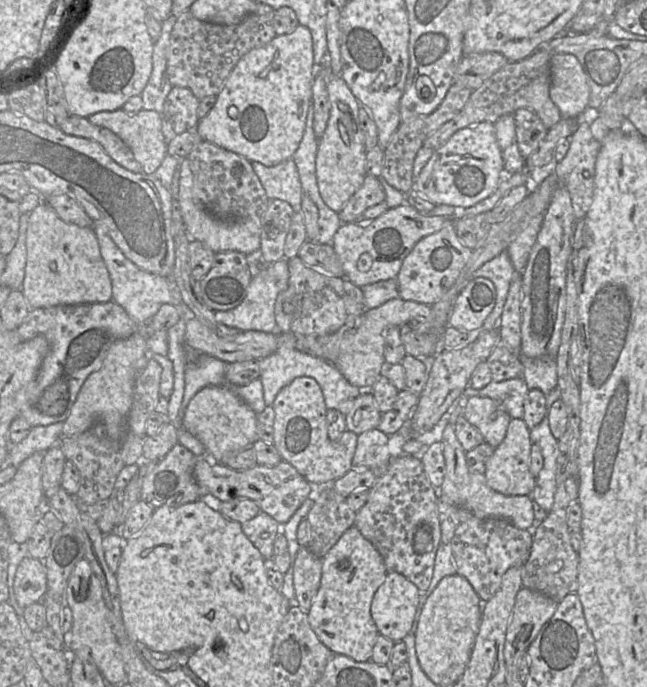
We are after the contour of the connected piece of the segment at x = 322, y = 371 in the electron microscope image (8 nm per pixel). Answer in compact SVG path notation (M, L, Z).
M278 348L273 354L258 360L259 379L263 385L266 406L272 406L278 392L298 377L311 377L320 386L324 402L329 410L337 410L346 415L352 408L355 399L363 392L350 384L348 380L327 361L292 348Z

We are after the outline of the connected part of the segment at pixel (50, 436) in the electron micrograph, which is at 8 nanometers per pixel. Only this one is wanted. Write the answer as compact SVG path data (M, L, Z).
M63 423L48 426L35 426L30 429L26 438L20 443L10 444L4 468L18 467L25 459L37 452L45 452L58 444L62 438Z

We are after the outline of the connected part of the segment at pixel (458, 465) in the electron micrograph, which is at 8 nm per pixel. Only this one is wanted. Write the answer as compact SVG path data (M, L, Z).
M448 423L440 442L445 460L444 480L439 488L440 499L447 503L465 508L479 518L499 518L511 522L520 529L532 530L536 524L533 500L528 495L504 495L491 489L484 474L473 473L466 463L466 451L455 434L455 424Z

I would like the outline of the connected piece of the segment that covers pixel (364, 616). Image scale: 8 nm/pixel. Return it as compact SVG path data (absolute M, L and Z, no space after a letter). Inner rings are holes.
M354 525L347 529L337 543L322 559L322 577L319 590L307 612L311 628L319 640L334 654L341 654L357 662L371 660L373 647L379 631L371 616L371 603L377 589L382 585L388 570L376 547Z

